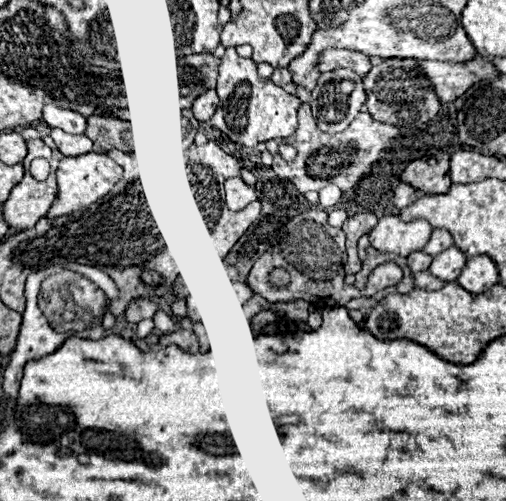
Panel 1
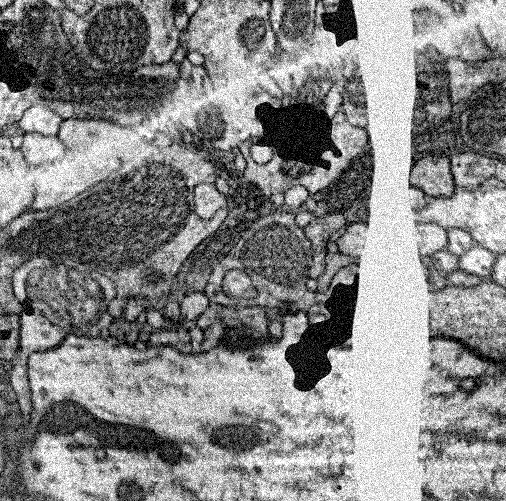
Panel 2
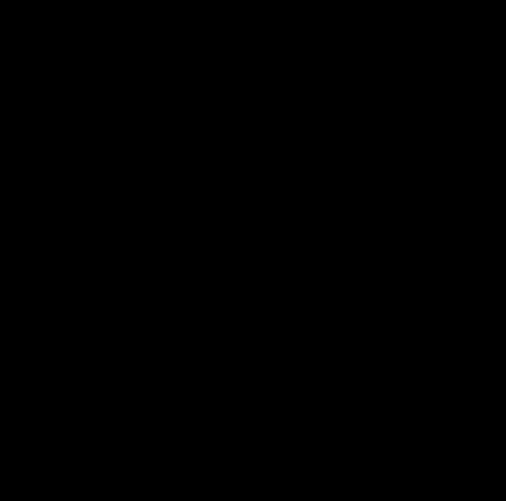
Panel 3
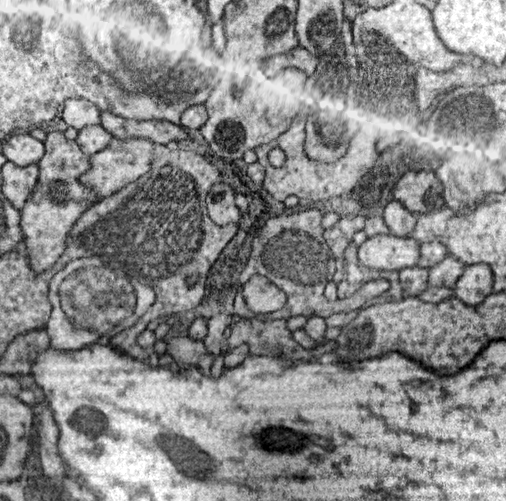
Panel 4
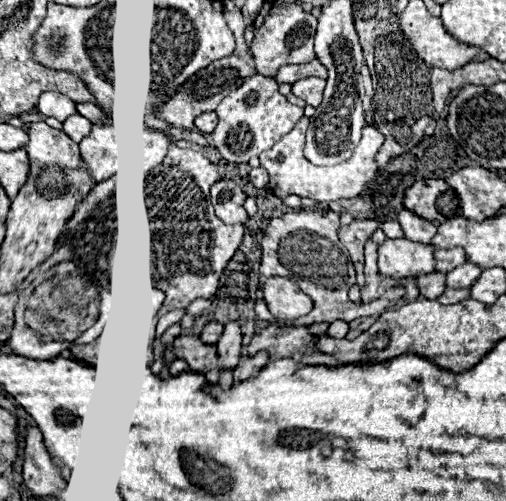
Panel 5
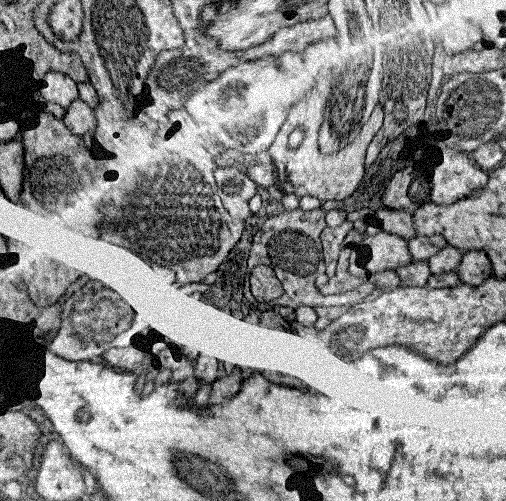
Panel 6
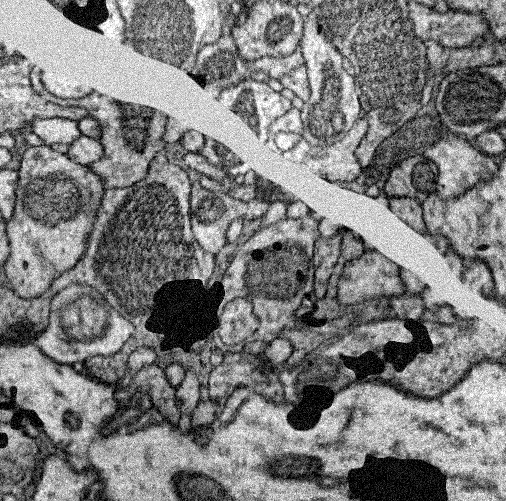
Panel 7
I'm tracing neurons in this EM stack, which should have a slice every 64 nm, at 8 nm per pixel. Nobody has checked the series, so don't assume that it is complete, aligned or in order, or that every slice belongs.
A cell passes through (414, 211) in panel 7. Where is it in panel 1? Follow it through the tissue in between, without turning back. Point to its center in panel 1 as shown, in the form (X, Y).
(405, 194)

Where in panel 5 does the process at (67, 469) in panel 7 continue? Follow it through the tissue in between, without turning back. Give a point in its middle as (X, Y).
(43, 477)

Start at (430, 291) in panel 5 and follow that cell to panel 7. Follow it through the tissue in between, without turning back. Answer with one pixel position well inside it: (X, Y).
(408, 308)

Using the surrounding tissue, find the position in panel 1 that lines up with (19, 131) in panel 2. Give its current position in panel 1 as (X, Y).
(46, 128)

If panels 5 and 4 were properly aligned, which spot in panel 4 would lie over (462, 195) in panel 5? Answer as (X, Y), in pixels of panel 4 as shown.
(446, 190)

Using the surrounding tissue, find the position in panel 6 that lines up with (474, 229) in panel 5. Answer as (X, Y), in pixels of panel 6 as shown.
(444, 209)

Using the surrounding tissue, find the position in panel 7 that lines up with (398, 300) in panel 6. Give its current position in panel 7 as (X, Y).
(387, 330)

